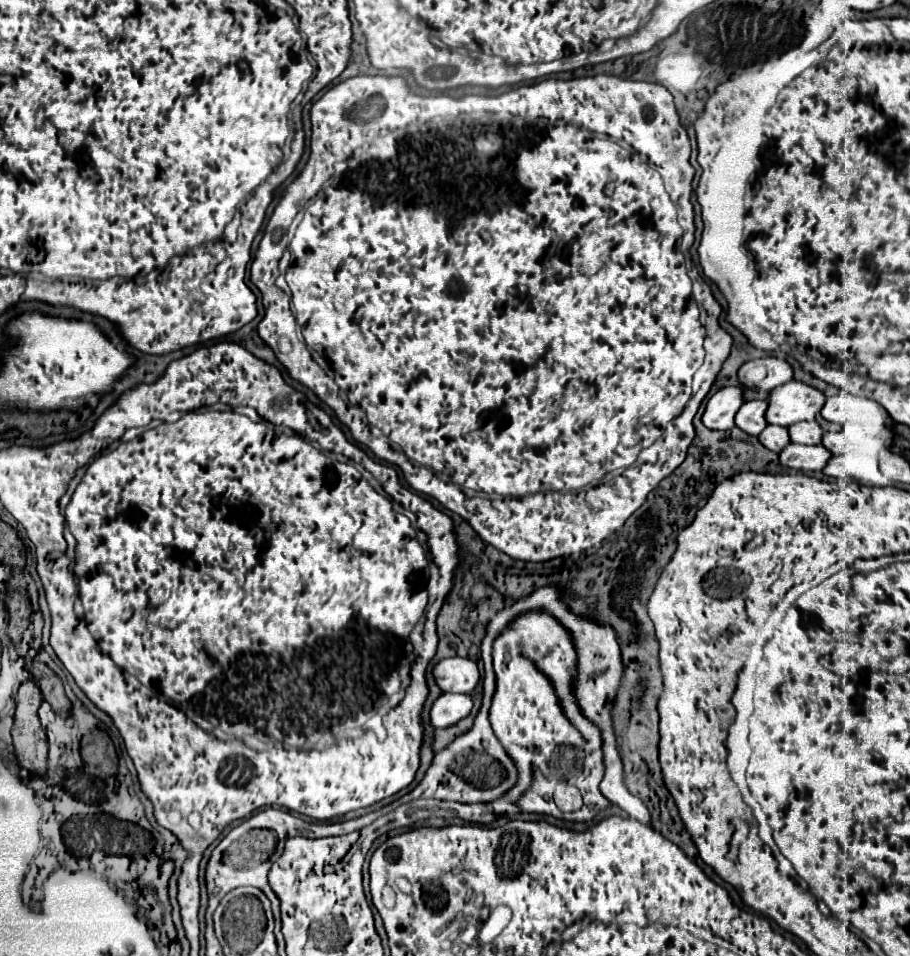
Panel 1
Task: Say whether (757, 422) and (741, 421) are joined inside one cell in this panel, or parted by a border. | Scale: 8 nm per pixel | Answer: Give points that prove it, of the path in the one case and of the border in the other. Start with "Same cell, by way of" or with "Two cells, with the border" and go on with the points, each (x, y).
Same cell, by way of (761, 425), (758, 427)

